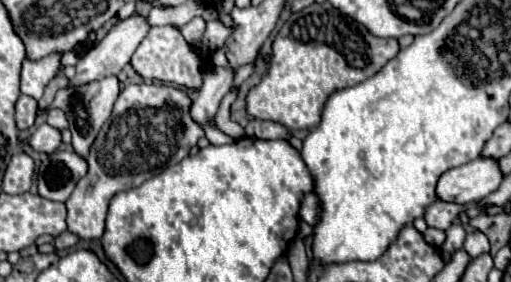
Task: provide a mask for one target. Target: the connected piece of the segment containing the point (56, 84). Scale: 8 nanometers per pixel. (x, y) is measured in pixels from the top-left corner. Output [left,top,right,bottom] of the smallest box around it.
[38,75,68,110]

